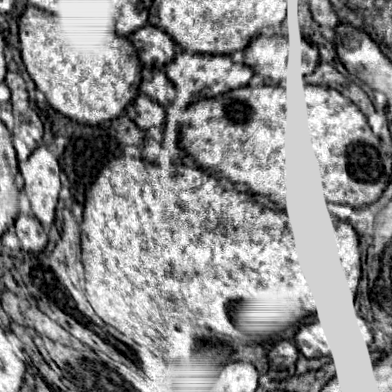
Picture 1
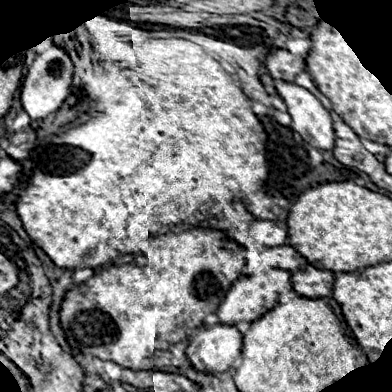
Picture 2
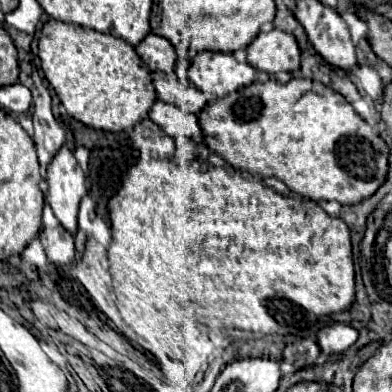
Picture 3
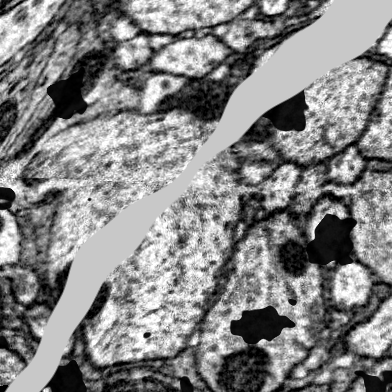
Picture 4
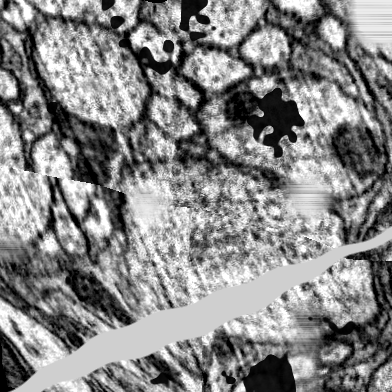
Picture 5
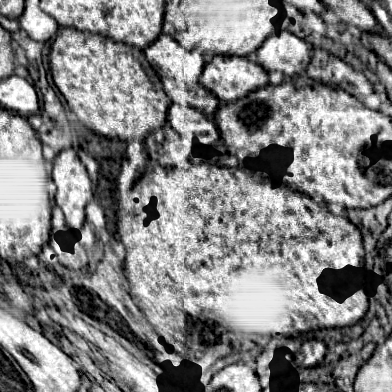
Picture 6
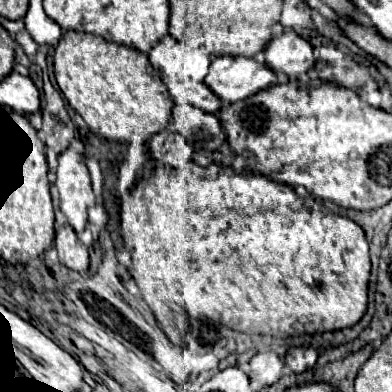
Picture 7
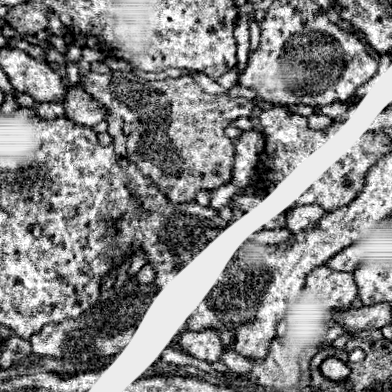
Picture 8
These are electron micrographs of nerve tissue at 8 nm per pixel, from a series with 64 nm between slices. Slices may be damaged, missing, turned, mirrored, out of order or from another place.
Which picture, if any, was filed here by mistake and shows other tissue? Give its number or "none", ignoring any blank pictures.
8

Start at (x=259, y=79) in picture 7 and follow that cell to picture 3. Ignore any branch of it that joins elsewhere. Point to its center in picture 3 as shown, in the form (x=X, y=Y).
(x=216, y=74)

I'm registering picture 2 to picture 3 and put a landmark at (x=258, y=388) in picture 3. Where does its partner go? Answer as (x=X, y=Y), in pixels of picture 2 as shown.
(x=37, y=84)

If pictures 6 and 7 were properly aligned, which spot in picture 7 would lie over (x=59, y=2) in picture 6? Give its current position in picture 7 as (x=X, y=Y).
(x=59, y=2)

